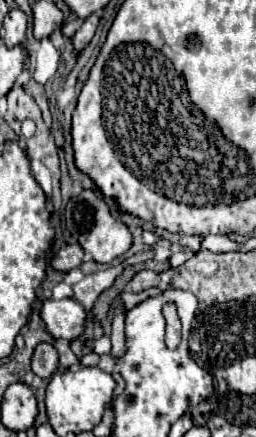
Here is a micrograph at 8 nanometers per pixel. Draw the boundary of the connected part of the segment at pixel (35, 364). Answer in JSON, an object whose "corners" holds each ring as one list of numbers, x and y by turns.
{"corners":[[48,342,38,344,32,356,32,372,48,380,56,372,56,368,58,368,58,350]]}

